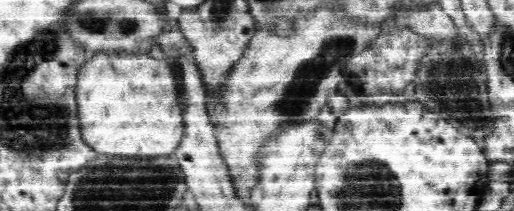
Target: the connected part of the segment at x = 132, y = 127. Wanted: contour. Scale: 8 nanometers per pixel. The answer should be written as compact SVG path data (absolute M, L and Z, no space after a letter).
M97 53L89 57L88 61L80 68L77 84L76 84L76 103L77 103L77 120L79 121L79 131L81 138L89 148L93 148L97 154L107 154L107 156L123 156L123 158L155 158L155 156L174 155L175 148L179 146L183 136L183 117L181 117L181 104L179 104L179 90L177 90L177 82L175 82L175 74L170 67L170 60L165 64L164 58L155 53L132 55L119 53Z

